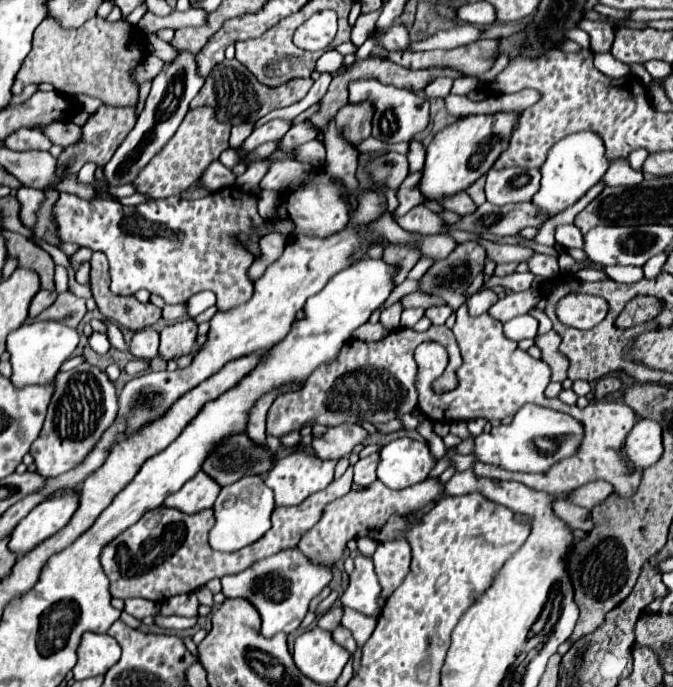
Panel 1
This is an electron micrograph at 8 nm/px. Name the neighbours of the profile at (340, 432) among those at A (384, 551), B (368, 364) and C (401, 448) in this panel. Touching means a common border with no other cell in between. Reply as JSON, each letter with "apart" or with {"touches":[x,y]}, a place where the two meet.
{"A":"apart","B":{"touches":[343,423]},"C":"apart"}

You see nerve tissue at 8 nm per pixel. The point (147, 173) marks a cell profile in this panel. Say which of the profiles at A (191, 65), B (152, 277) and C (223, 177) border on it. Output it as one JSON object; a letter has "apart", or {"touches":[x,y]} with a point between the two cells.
{"A":{"touches":[161,147]},"B":{"touches":[163,198]},"C":{"touches":[205,169]}}

